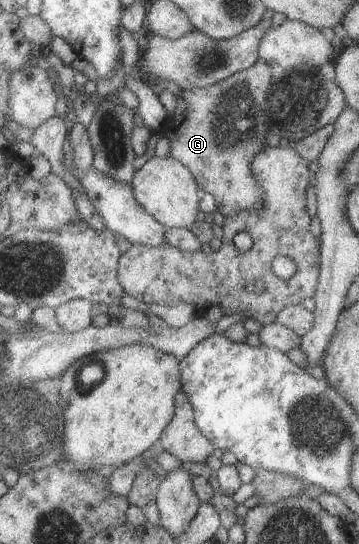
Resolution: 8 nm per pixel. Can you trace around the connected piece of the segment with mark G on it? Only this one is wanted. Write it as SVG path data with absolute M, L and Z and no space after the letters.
M257 59L251 68L207 88L183 91L176 109L163 123L162 135L170 140L169 154L191 170L202 194L213 195L224 217L263 206L264 192L251 172L251 160L263 146L284 143L276 133L267 132L271 72L268 62Z

